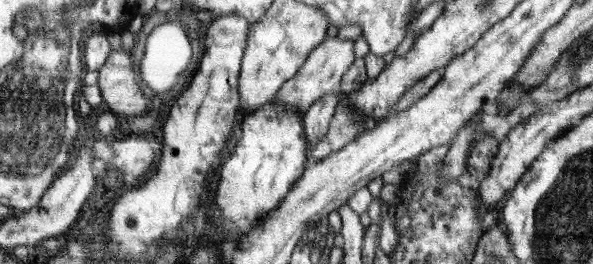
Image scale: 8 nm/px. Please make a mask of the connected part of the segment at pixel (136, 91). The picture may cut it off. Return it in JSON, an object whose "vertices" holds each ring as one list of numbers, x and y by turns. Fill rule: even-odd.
{"vertices":[[112,49,99,72,99,87,104,104,113,112,143,115,151,109,139,87,137,73,133,70,127,51]]}

